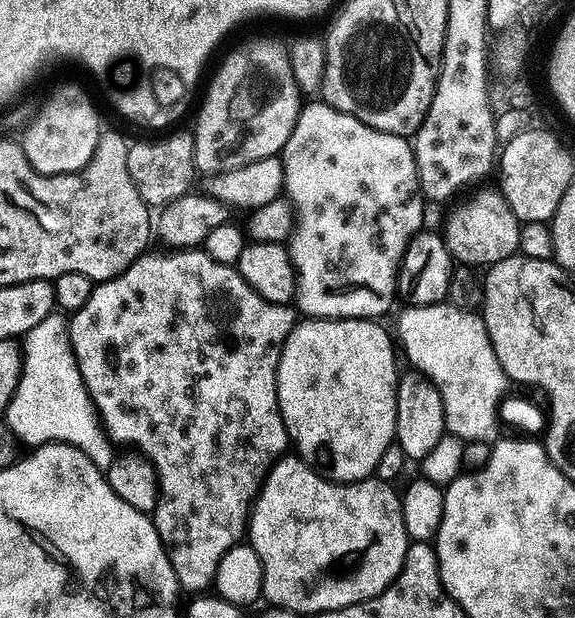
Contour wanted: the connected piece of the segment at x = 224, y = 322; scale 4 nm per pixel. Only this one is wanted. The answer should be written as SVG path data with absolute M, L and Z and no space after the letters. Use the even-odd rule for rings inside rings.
M214 254L203 259L203 303L195 303L195 307L183 307L183 319L175 319L171 327L151 327L151 319L143 319L143 311L135 311L135 307L131 307L131 311L115 311L115 315L111 315L111 327L107 327L107 335L111 335L111 339L107 339L107 367L87 367L87 371L107 371L107 383L99 379L99 387L87 387L87 391L95 402L95 409L112 444L124 443L127 447L143 447L142 454L149 457L154 466L159 480L160 497L153 512L153 522L173 565L175 580L184 592L206 592L215 582L221 557L225 557L230 547L236 546L242 540L239 538L242 535L244 538L248 530L249 516L253 510L252 503L245 503L248 501L249 487L243 487L243 495L239 495L241 491L235 483L245 483L245 477L249 475L243 473L259 471L269 459L278 460L284 454L281 445L289 445L287 427L281 427L287 423L283 420L283 412L279 408L279 368L283 361L284 348L295 329L297 316L290 311L290 306L271 303L259 295L252 284L246 278L243 280L235 270L232 264L220 261Z

